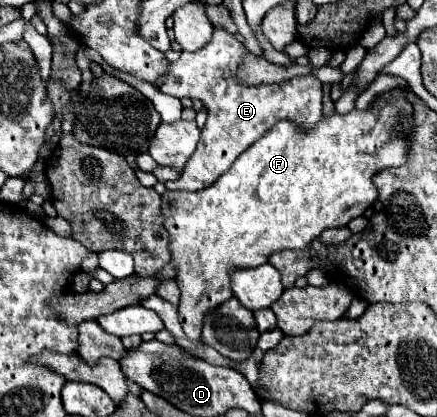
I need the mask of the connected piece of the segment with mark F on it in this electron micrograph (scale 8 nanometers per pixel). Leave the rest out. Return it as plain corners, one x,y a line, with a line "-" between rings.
401,95
391,103
375,105
365,111
353,109
347,115
323,117
311,129
299,129
293,123
279,121
243,151
233,167
211,187
195,193
165,191
161,195
161,217
163,229
169,233
171,263
177,271
175,281
181,289
177,311
185,337
201,341
203,317
233,297
229,277
233,269
259,267
267,263
269,255
283,249
307,249
323,229
345,227
351,219
363,215
363,211
377,199
377,187
371,177
385,167
403,165
407,159
409,137
413,131
411,115
411,103

